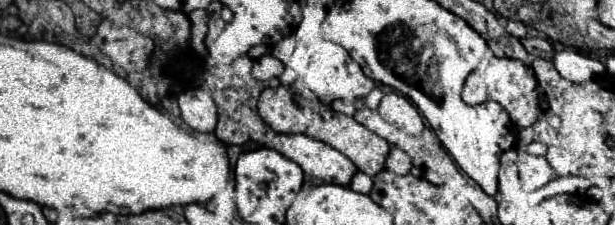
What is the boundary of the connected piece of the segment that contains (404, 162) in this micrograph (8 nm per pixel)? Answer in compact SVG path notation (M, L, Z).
M391 147L389 155L387 155L387 161L385 161L385 167L389 171L397 173L397 175L405 175L413 167L413 163L411 163L411 157L405 151L401 151L399 147Z

